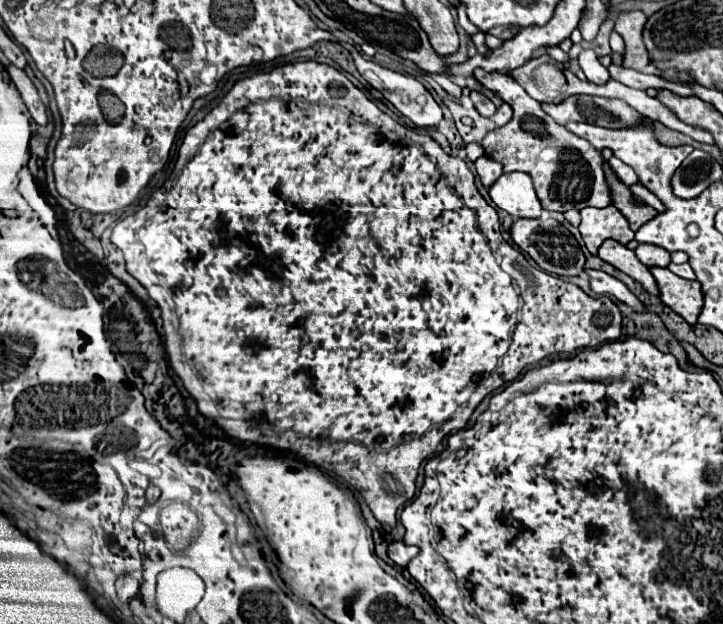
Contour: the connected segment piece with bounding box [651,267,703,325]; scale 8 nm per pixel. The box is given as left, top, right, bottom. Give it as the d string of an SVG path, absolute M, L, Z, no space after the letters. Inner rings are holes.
M653 267L653 277L657 279L661 301L673 309L677 315L681 315L689 325L697 323L697 317L703 309L703 293L699 281L685 281L683 277L677 277L669 269Z

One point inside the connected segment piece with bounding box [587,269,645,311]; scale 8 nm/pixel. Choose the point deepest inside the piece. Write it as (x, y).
(601, 283)

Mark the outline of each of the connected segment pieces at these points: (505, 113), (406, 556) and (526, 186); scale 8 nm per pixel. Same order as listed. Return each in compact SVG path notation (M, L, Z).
M503 103L503 105L497 109L497 113L493 115L493 121L495 121L497 127L503 127L503 125L509 123L511 115L513 115L513 109L511 109L507 103Z
M393 541L393 543L387 547L389 559L395 561L397 565L401 565L401 567L405 567L417 553L419 553L417 547L409 547L409 545L405 545L403 541Z
M503 173L491 187L489 187L491 201L507 211L511 217L539 217L541 205L535 195L531 177L525 173Z

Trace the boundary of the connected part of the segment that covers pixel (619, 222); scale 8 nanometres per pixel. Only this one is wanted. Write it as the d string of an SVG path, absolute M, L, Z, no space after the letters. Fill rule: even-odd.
M609 205L603 209L597 209L597 207L581 209L579 231L591 255L597 255L597 249L607 239L615 239L621 245L629 243L633 233L627 219L621 215L621 211L615 205Z

